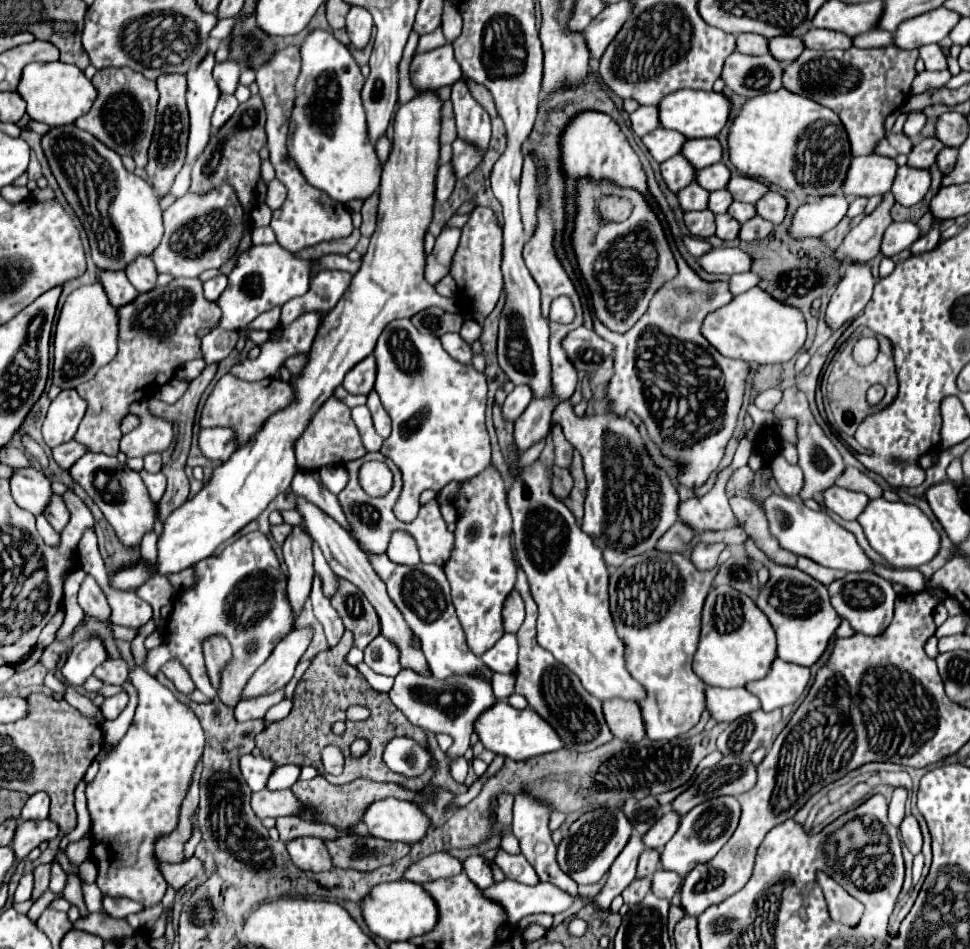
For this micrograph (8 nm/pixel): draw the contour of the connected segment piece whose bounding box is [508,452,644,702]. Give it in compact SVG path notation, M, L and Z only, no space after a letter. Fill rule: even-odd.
M510 454L510 474L514 478L508 490L508 508L514 518L514 546L516 556L526 572L530 594L538 604L538 644L552 652L558 662L572 670L582 686L600 700L624 698L624 700L642 700L642 686L626 672L624 666L624 644L614 632L610 608L608 608L608 570L602 558L602 548L598 548L592 538L582 532L574 514L568 506L554 498L552 494L552 470L544 462L536 460L530 466L520 466L520 454Z

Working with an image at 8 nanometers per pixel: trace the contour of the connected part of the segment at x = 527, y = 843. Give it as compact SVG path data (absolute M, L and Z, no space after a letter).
M518 792L516 794L516 802L514 802L514 822L512 822L512 830L514 836L520 842L522 854L526 856L526 860L534 866L540 882L550 882L554 886L558 886L560 890L564 890L570 896L578 894L578 884L574 884L574 880L570 880L570 876L566 876L556 862L556 846L550 838L550 828L548 828L548 820L550 820L550 804L536 800L532 796L528 796L526 792Z

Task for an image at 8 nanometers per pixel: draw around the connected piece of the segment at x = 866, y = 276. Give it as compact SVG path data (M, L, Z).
M846 264L846 274L826 308L826 326L834 332L846 322L852 322L856 316L860 316L872 298L872 288L874 278L868 266Z

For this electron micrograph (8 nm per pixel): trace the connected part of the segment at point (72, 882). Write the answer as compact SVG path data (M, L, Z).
M68 876L68 884L66 884L66 888L64 888L64 898L80 910L80 916L82 916L82 918L86 918L86 916L88 916L86 904L84 904L84 900L82 900L80 880L78 880L76 876Z

